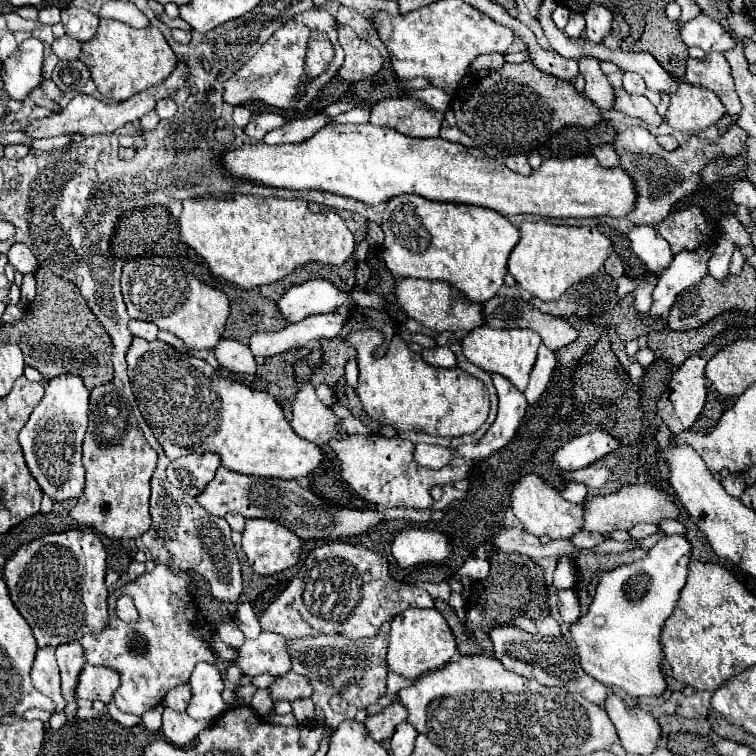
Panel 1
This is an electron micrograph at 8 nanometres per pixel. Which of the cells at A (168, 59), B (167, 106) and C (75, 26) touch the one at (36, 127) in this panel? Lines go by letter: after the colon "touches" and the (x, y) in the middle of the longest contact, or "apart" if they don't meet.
A: touches (143, 89)
B: touches (159, 99)
C: apart

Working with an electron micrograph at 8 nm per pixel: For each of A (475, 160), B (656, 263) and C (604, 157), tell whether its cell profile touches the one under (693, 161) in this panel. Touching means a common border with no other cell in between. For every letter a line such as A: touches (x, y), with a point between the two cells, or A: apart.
A: touches (632, 183)
B: touches (644, 224)
C: touches (616, 153)

